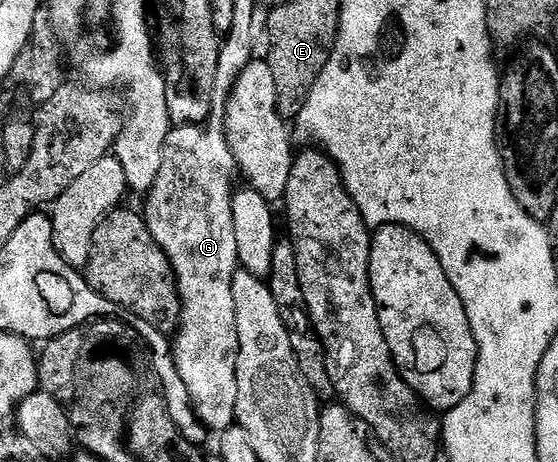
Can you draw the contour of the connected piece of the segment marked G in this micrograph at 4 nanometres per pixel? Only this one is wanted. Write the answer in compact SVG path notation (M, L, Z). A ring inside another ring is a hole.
M214 114L209 117L207 123L202 126L199 124L183 124L170 127L167 134L167 142L163 150L163 166L159 170L159 178L155 178L155 186L147 193L149 200L143 207L143 215L155 242L167 254L171 262L174 274L177 275L177 289L181 295L181 322L177 325L177 331L172 337L173 345L171 351L173 361L179 370L179 378L187 385L187 392L191 394L191 402L195 414L205 423L205 427L210 433L220 434L234 427L237 419L237 403L239 402L239 378L237 377L237 355L241 347L239 346L239 334L237 333L237 307L235 306L235 294L233 293L233 279L239 271L237 263L237 251L235 250L235 218L233 217L233 193L235 183L233 184L233 172L238 171L237 160L233 156L232 149L229 148L229 137L225 135L225 121L220 115Z

